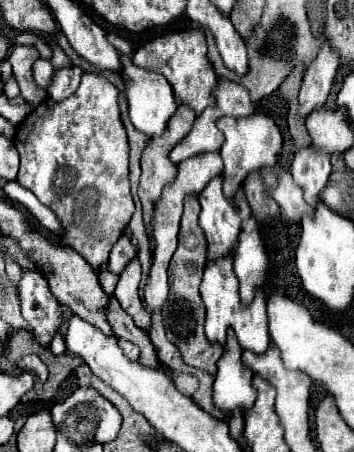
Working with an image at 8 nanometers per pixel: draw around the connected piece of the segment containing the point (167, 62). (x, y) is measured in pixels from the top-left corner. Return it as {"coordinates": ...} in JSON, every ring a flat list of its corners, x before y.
{"coordinates":[[201,28,177,30,177,32,167,32,163,36,157,36,145,42,135,52,133,62,141,68,161,72,169,80,175,98,183,104,189,104,197,114,201,114,207,106,215,102,211,90,217,84,217,74,207,58,207,42,205,42,205,32]]}

